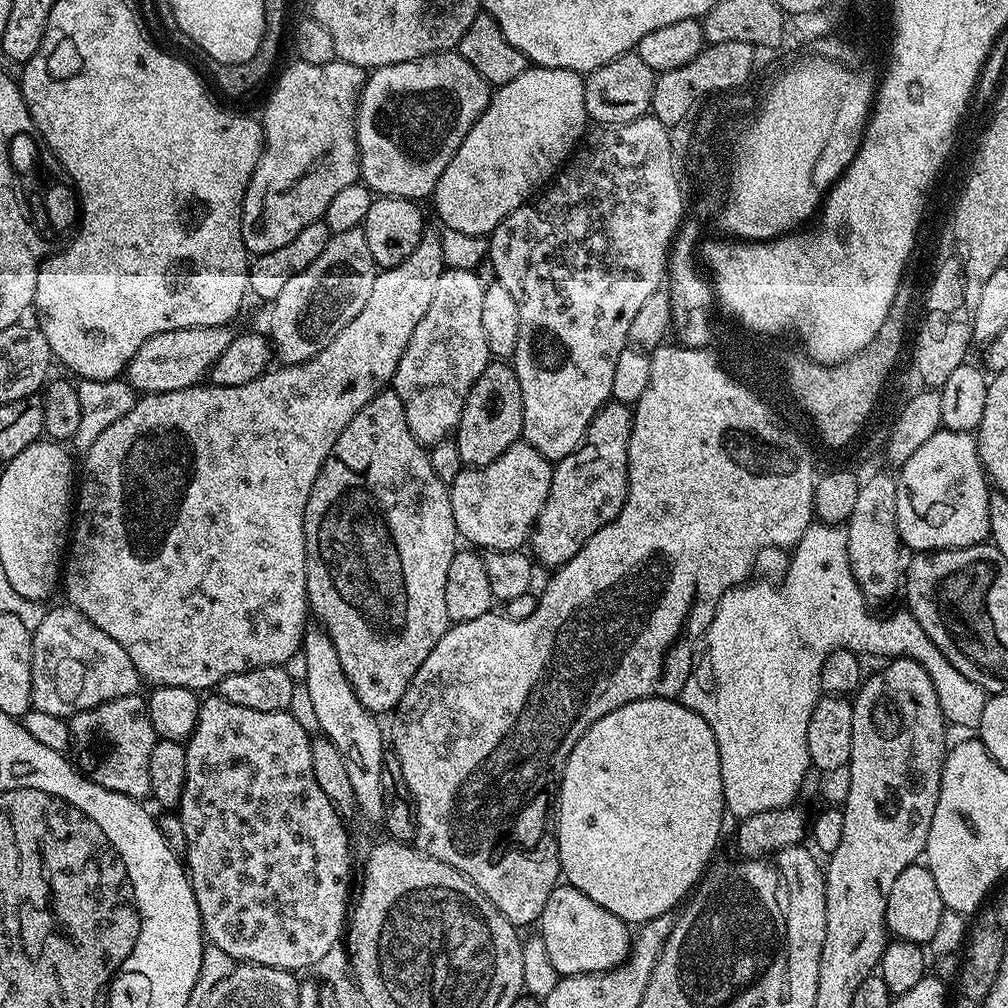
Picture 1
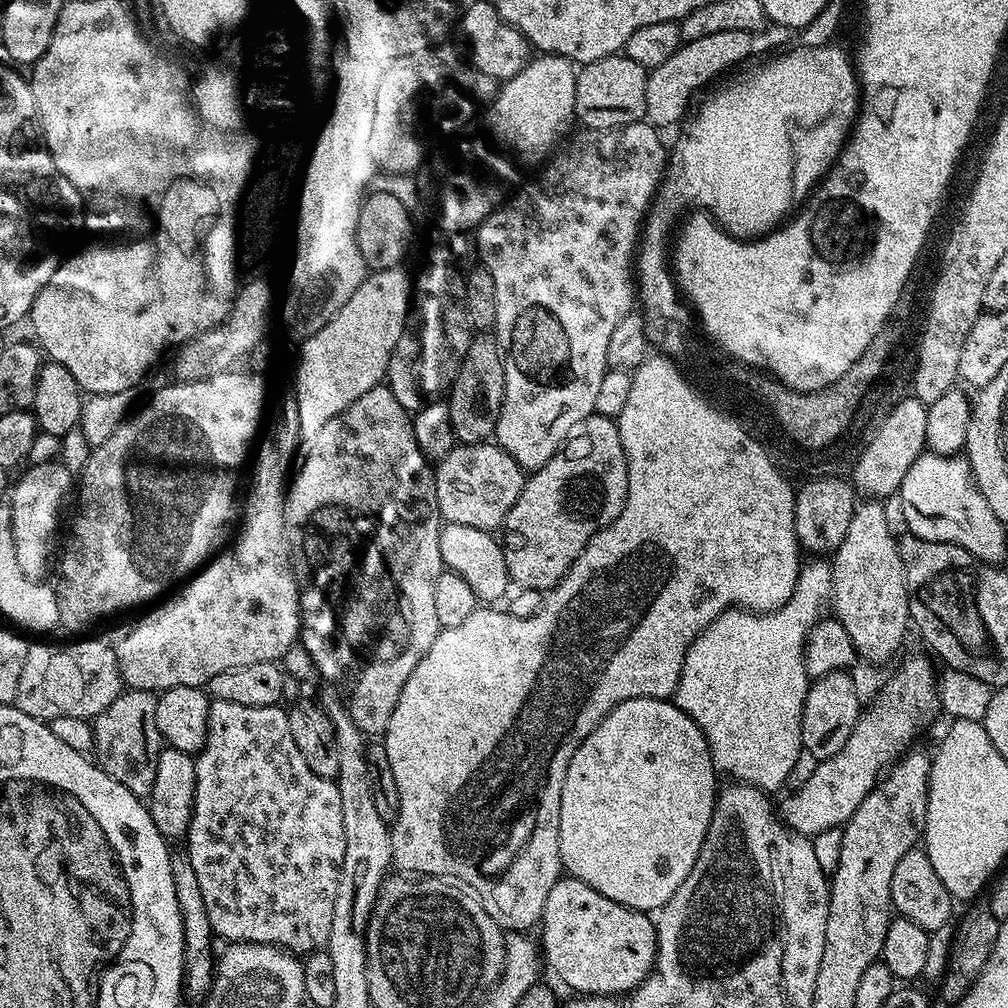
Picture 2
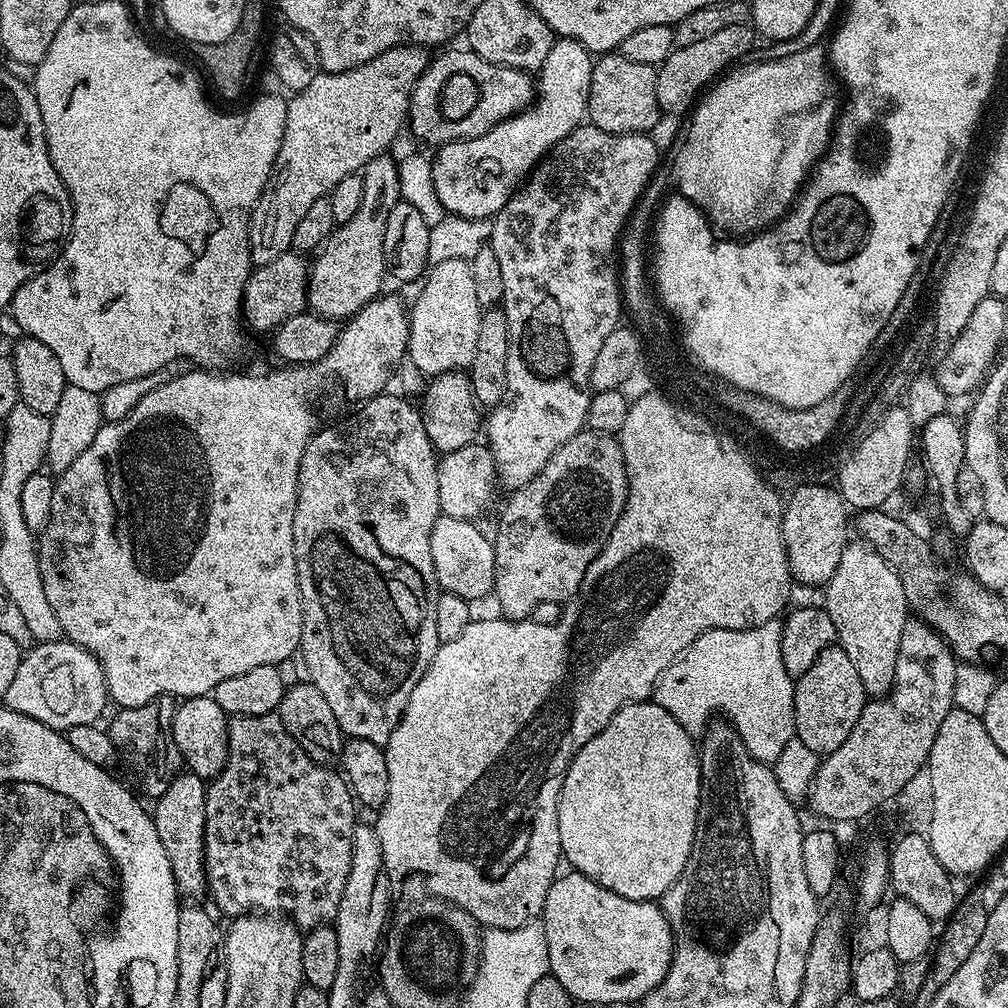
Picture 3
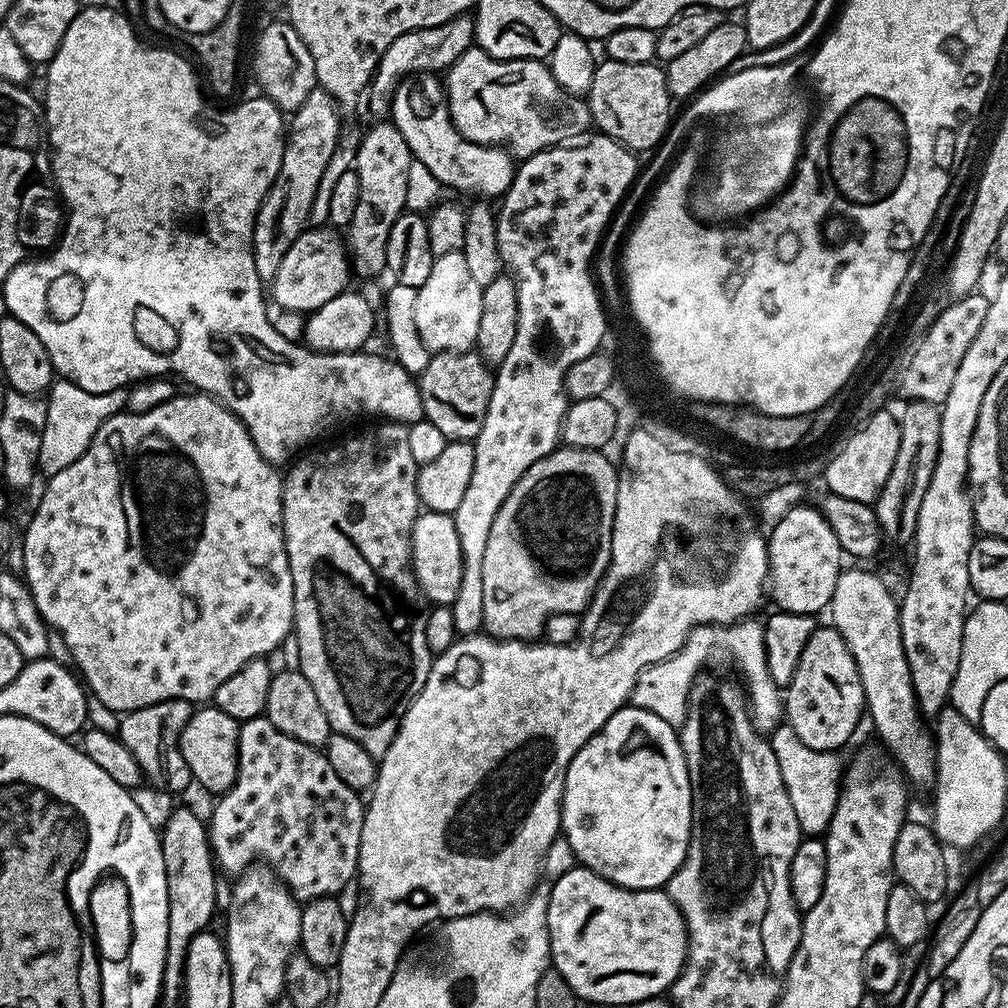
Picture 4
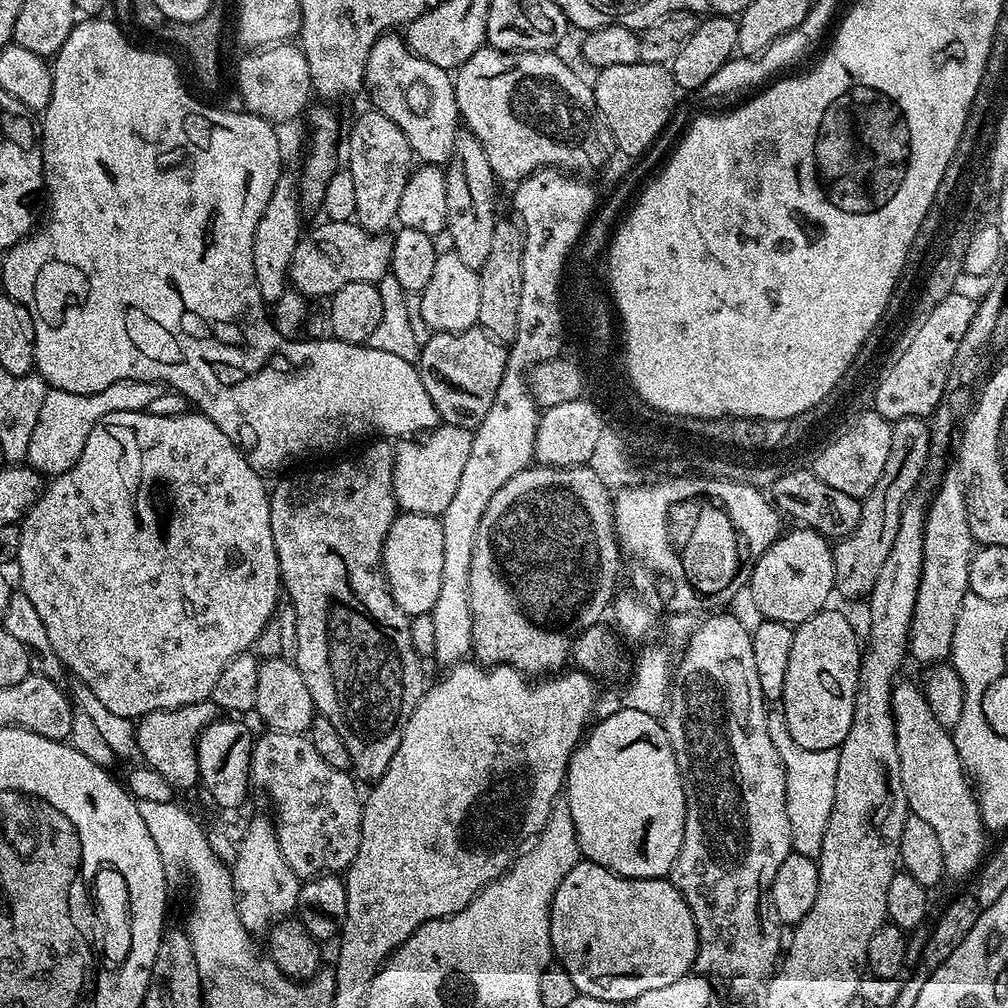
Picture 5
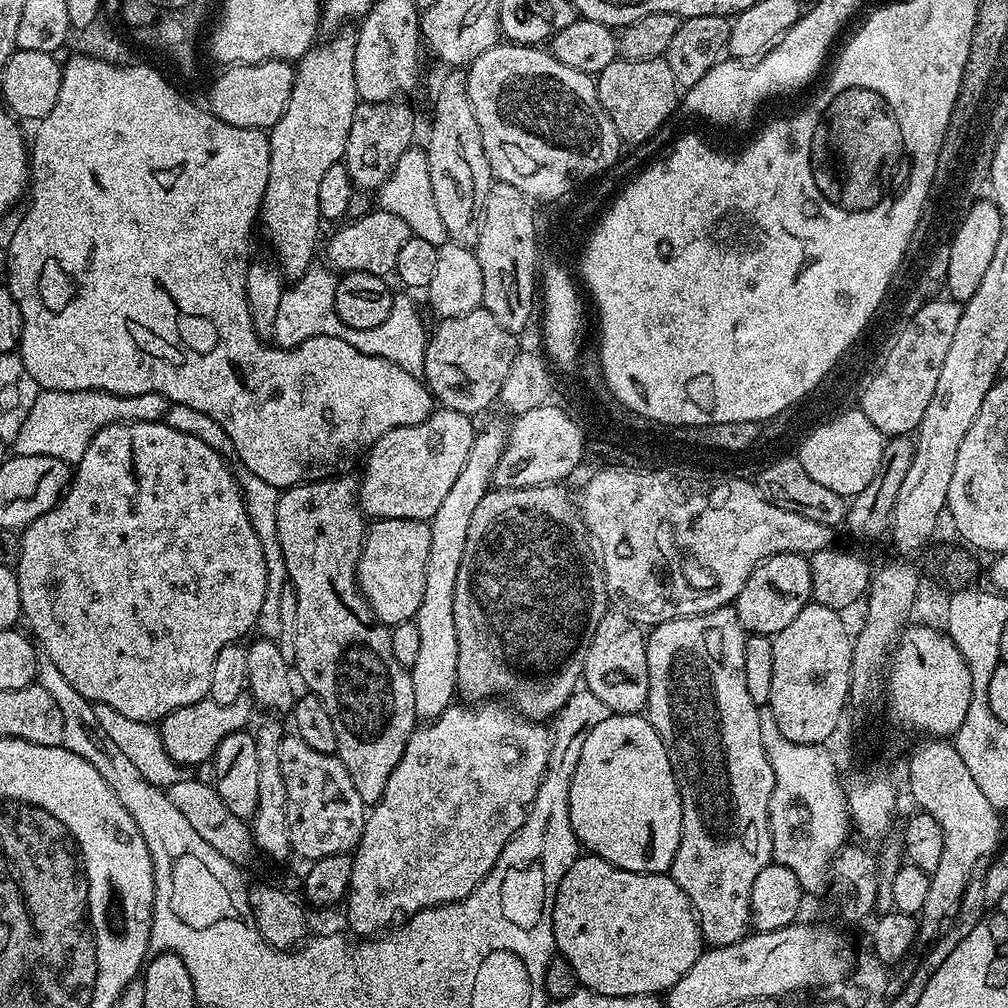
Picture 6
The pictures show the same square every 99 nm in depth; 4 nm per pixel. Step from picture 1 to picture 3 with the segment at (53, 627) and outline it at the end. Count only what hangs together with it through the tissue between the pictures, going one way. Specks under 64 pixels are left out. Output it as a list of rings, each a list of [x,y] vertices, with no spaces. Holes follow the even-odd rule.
[[[67,638],[51,640],[45,644],[36,642],[25,651],[22,662],[18,666],[18,674],[10,690],[2,697],[3,707],[8,708],[17,716],[29,716],[38,722],[42,722],[48,728],[54,728],[64,734],[70,726],[86,726],[95,724],[101,718],[104,707],[109,707],[108,687],[102,666],[94,654],[90,654],[82,646]]]

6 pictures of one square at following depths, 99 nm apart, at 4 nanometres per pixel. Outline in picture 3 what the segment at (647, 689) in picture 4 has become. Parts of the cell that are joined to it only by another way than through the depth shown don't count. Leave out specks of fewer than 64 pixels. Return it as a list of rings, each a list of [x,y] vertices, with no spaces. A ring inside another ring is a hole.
[[[775,619],[746,630],[706,630],[706,634],[699,636],[658,678],[655,704],[662,706],[662,710],[666,710],[670,718],[674,718],[674,722],[678,722],[678,726],[682,726],[682,730],[694,738],[703,737],[704,729],[715,717],[712,715],[724,711],[728,715],[725,716],[727,723],[735,728],[752,757],[769,766],[775,765],[776,759],[782,754],[782,746],[786,746],[786,742],[790,742],[796,734],[796,685],[786,670],[786,662],[782,662],[781,627],[781,621]]]

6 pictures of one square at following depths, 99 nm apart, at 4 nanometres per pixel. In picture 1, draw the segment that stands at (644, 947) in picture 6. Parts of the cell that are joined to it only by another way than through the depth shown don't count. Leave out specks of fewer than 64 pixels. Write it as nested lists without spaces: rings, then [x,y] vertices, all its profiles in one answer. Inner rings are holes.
[[[564,882],[546,898],[546,906],[538,921],[538,934],[546,942],[546,954],[561,976],[577,976],[591,972],[609,972],[627,960],[630,951],[629,925],[610,910],[602,910],[594,898],[586,898],[582,890]]]

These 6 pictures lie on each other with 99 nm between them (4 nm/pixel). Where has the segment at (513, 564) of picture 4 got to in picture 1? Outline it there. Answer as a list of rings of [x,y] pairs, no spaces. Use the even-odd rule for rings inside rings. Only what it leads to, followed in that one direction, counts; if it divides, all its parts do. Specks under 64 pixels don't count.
[[[609,402],[604,407],[599,408],[596,411],[595,418],[588,424],[588,433],[585,434],[584,439],[580,447],[575,448],[570,455],[561,460],[555,461],[552,470],[552,481],[550,482],[550,494],[546,498],[546,506],[542,506],[542,510],[538,514],[536,524],[532,528],[532,534],[530,537],[530,552],[537,561],[540,560],[548,567],[548,570],[555,570],[560,567],[561,564],[566,563],[570,558],[574,558],[574,554],[578,554],[578,550],[587,542],[594,533],[602,526],[606,526],[610,521],[616,517],[622,510],[622,506],[626,502],[628,497],[628,451],[630,450],[630,434],[632,433],[632,414],[633,409],[626,404],[618,404],[615,402]]]

